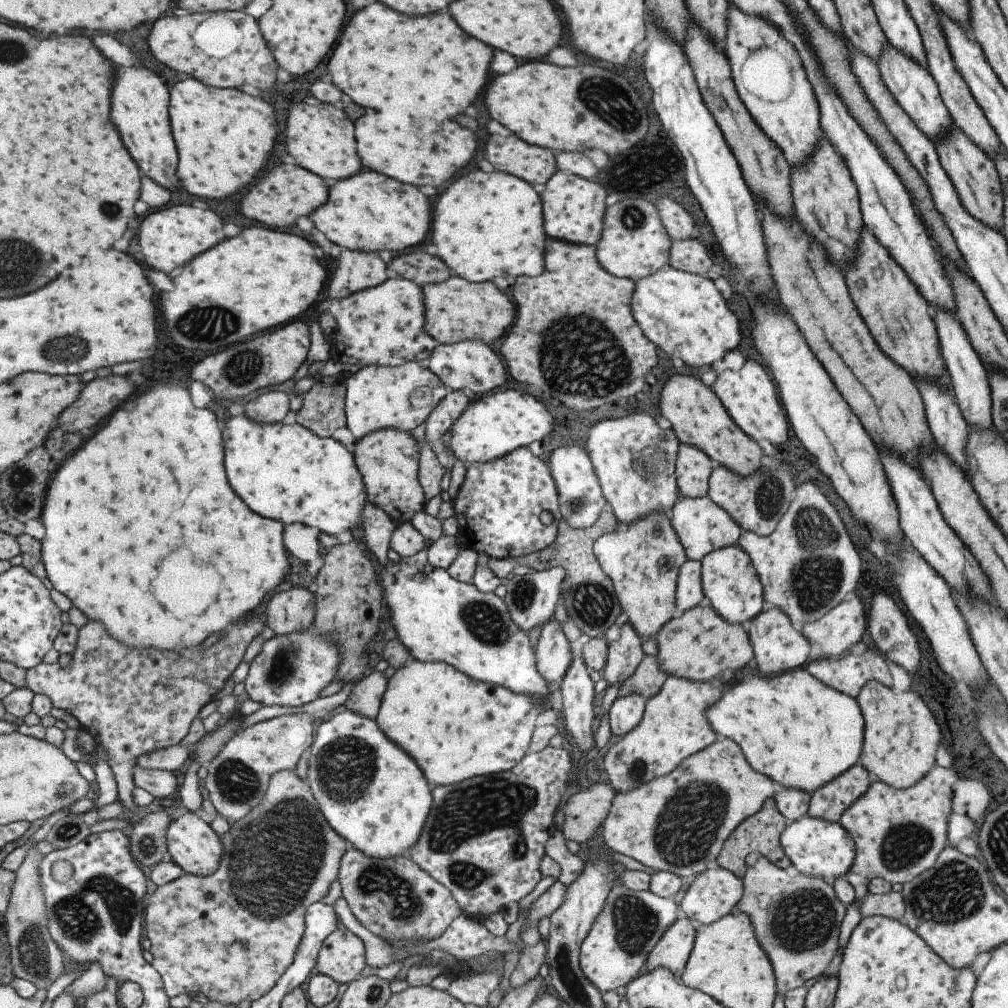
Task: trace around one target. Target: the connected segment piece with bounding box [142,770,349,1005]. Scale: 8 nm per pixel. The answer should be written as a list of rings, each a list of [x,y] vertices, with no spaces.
[[[279,771],[269,779],[265,794],[258,807],[249,811],[243,818],[231,824],[227,833],[220,836],[222,842],[222,855],[213,874],[206,877],[187,875],[183,873],[179,878],[158,886],[156,890],[147,898],[147,904],[143,909],[142,921],[145,924],[145,936],[149,940],[150,949],[148,950],[153,957],[150,965],[160,976],[161,984],[168,998],[178,994],[194,996],[199,992],[203,994],[208,1001],[217,1001],[218,1003],[236,1005],[237,1003],[247,1001],[252,1003],[260,996],[263,996],[283,974],[283,971],[291,964],[292,958],[296,953],[299,941],[304,933],[304,914],[306,908],[322,900],[329,890],[329,884],[335,880],[340,858],[349,847],[338,834],[327,824],[321,812],[319,812],[317,803],[306,785],[305,780],[301,781],[293,771]]]

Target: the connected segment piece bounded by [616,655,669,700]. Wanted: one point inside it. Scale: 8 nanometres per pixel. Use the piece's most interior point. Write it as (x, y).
(646, 680)

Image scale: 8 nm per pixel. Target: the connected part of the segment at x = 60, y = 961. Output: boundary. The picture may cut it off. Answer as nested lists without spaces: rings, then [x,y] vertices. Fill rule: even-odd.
[[[32,846],[28,849],[26,857],[14,872],[14,883],[3,915],[12,976],[29,981],[36,990],[47,990],[70,967],[65,954],[48,935],[44,898],[38,886],[38,864],[43,856],[34,852]]]

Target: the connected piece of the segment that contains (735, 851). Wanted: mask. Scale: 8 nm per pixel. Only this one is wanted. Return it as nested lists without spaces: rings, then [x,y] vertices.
[[[773,797],[766,798],[761,808],[751,816],[742,820],[729,834],[728,838],[723,842],[719,854],[716,856],[715,865],[722,869],[728,870],[731,874],[736,875],[738,879],[743,876],[745,870],[745,857],[749,853],[757,853],[768,859],[776,867],[781,869],[791,869],[790,860],[785,856],[779,844],[781,831],[787,825],[782,814],[777,810]]]

